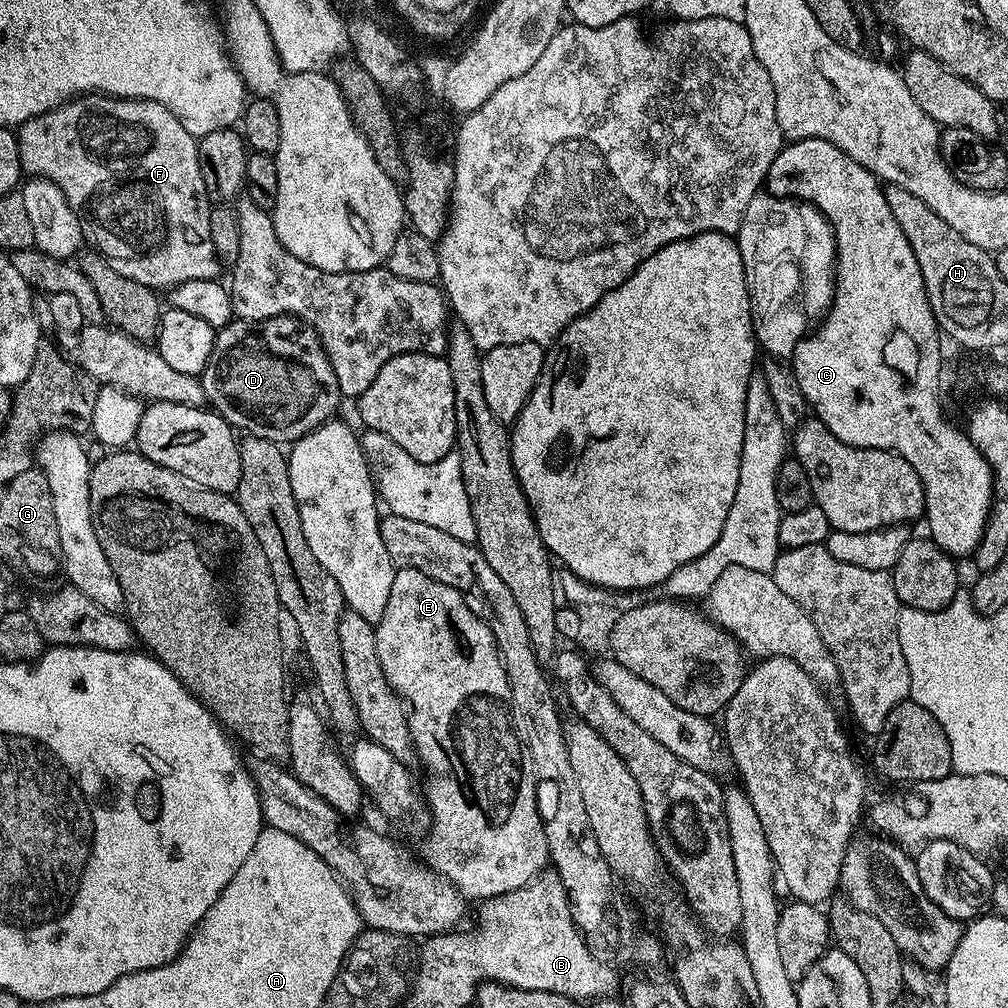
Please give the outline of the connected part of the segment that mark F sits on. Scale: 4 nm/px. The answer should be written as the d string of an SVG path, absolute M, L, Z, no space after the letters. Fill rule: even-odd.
M103 94L69 98L59 108L51 108L24 124L62 132L64 120L68 124L74 120L72 140L19 140L20 166L29 177L49 180L62 190L70 210L80 219L85 241L95 246L118 274L126 274L126 278L134 278L134 282L142 282L153 290L171 290L191 280L217 279L222 265L216 258L214 242L210 242L213 205L206 194L206 182L202 182L197 137L166 140L166 118L150 118L148 100Z

